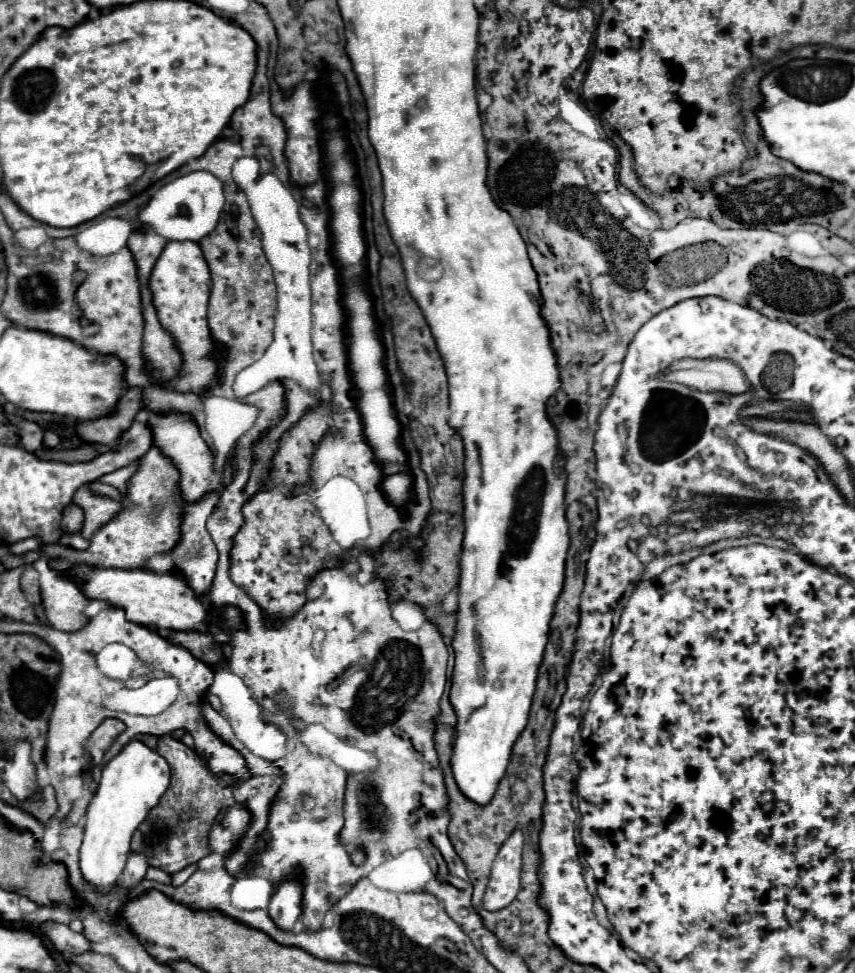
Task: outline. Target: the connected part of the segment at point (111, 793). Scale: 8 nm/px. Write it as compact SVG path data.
M130 740L120 754L116 754L104 768L98 790L86 812L84 842L80 850L80 868L84 878L110 892L122 876L124 864L130 856L130 840L134 830L144 822L148 812L158 804L160 796L170 784L168 762L140 740Z

